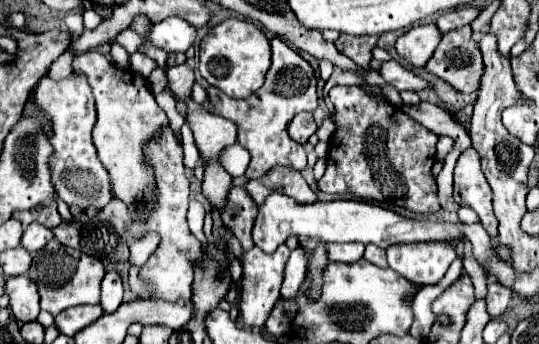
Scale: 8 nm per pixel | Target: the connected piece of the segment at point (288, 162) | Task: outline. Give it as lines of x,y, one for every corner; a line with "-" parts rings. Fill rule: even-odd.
281,38
271,40
271,50
273,50
273,64
267,74
267,82
263,84
263,88
259,92
255,92
253,96
249,96
245,100
237,100
237,98
229,98
219,88
211,86
207,90
211,102
203,104
209,112
235,120
237,130
239,130
239,144
251,152
251,164
247,168
247,178
259,178
275,166
289,166
299,172
307,166
307,154
301,144
297,144
295,140
289,138
285,120
289,118
289,122
291,122
291,118
295,114
317,108
317,78
315,78
313,68
295,50
291,50
-
293,66
299,66
299,70
305,72
305,78
309,84
303,84
301,90
295,90
291,94
283,94
283,92
279,92
279,78
283,72
293,70

